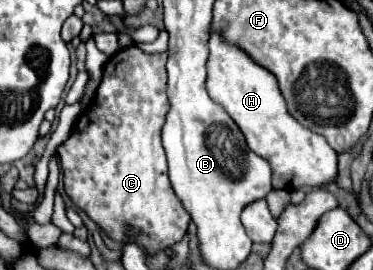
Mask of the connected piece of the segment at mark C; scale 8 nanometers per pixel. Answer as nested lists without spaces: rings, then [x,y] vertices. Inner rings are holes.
[[[137,45],[121,49],[105,65],[105,75],[97,91],[97,101],[93,111],[81,115],[77,121],[77,131],[57,149],[59,163],[65,173],[65,193],[83,209],[109,237],[123,241],[125,227],[133,225],[141,231],[137,243],[145,247],[147,253],[157,249],[169,249],[177,243],[189,227],[189,213],[177,199],[175,191],[169,187],[169,175],[165,167],[165,149],[161,145],[161,127],[169,111],[167,101],[167,73],[165,73],[167,53],[143,53]]]

